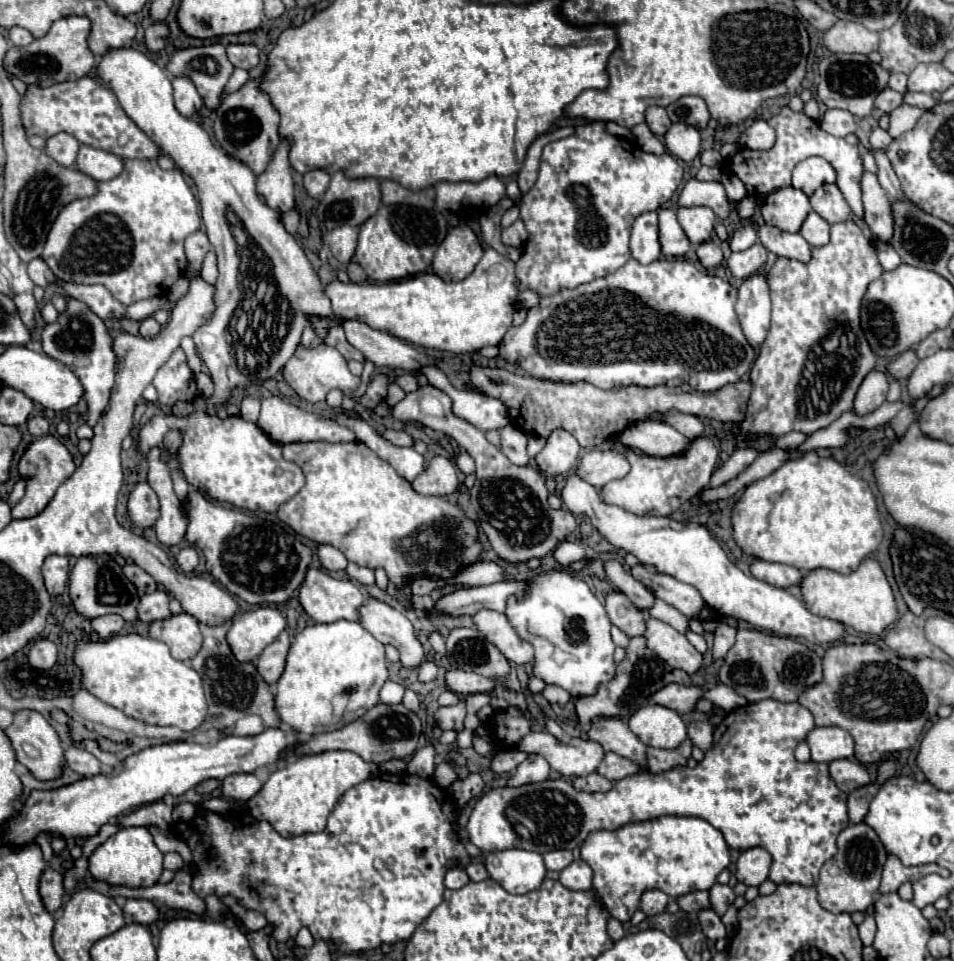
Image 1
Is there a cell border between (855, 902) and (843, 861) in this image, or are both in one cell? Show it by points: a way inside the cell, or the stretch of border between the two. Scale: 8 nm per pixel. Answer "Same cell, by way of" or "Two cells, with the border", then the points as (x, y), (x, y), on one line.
Same cell, by way of (849, 883)

